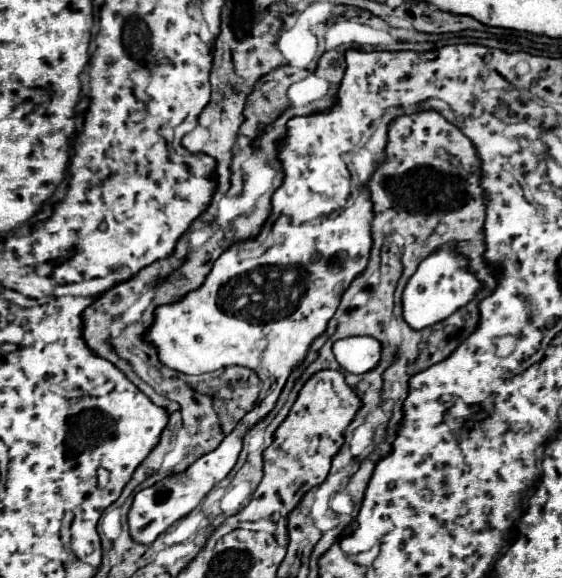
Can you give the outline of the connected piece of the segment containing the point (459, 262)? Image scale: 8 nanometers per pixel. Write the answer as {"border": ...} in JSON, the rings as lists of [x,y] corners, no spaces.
{"border":[[[447,242],[429,254],[407,282],[407,288],[403,292],[405,320],[415,330],[433,326],[435,322],[449,318],[455,310],[467,306],[477,296],[481,286],[483,284],[477,280],[475,272],[469,266],[469,258],[457,252],[457,242]]]}

